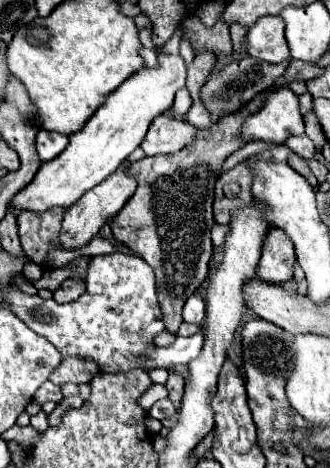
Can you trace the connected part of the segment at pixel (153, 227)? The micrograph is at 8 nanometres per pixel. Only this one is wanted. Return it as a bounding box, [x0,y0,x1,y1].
[110,93,268,333]

